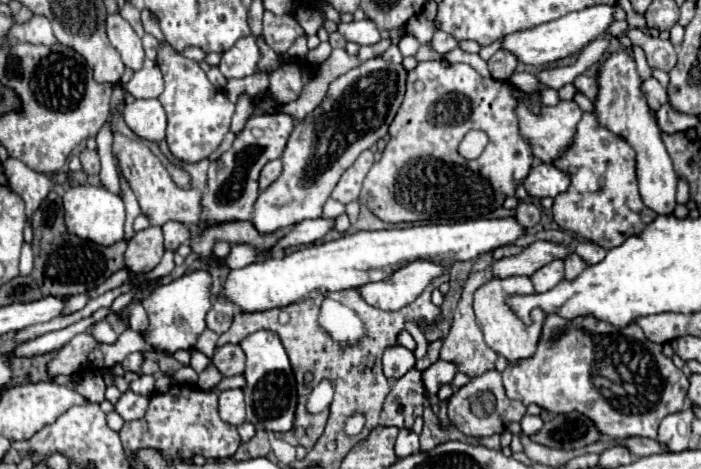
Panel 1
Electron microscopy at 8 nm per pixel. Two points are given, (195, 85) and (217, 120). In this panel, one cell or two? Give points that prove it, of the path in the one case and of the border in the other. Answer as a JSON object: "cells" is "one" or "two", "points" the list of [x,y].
{"cells":"one","points":[[204,103]]}

